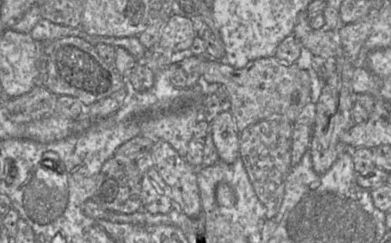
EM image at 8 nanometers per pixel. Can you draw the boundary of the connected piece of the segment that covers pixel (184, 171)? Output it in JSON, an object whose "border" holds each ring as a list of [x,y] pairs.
{"border":[[[163,140],[155,141],[151,152],[154,166],[169,185],[177,209],[188,217],[200,217],[202,209],[198,179],[200,167],[187,161]]]}

